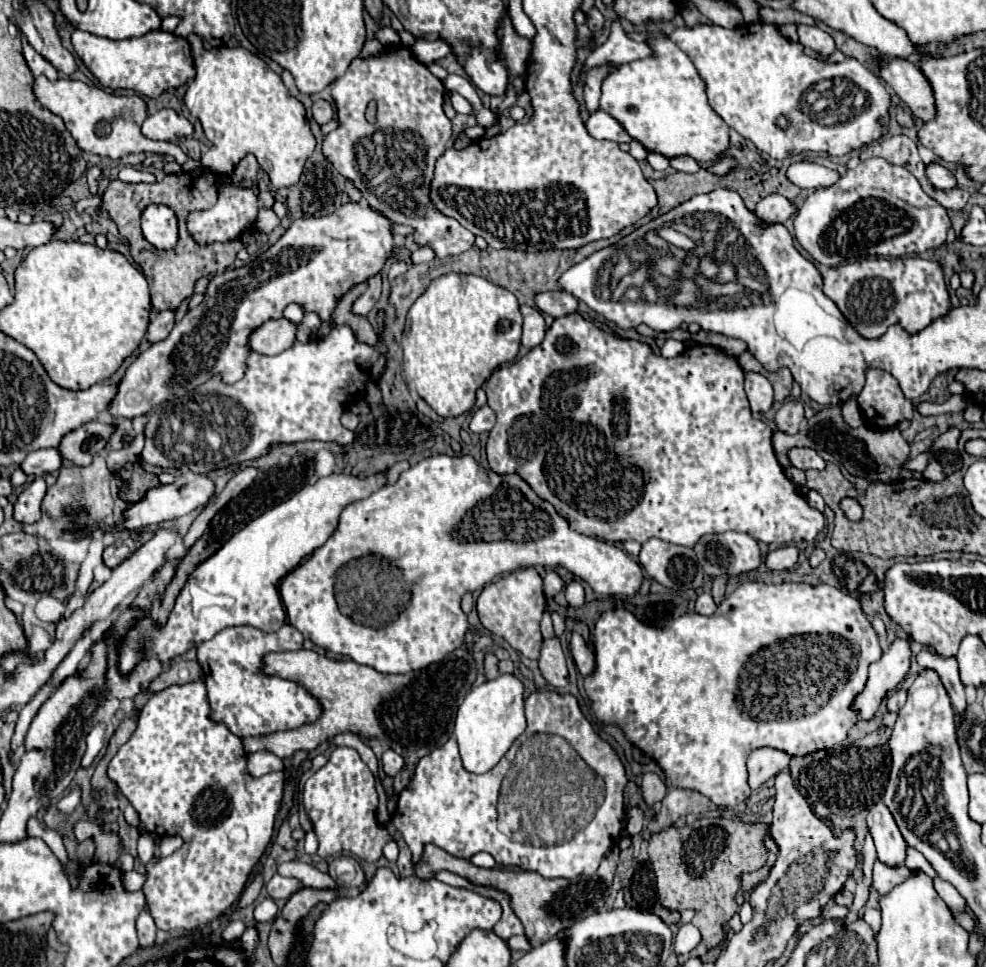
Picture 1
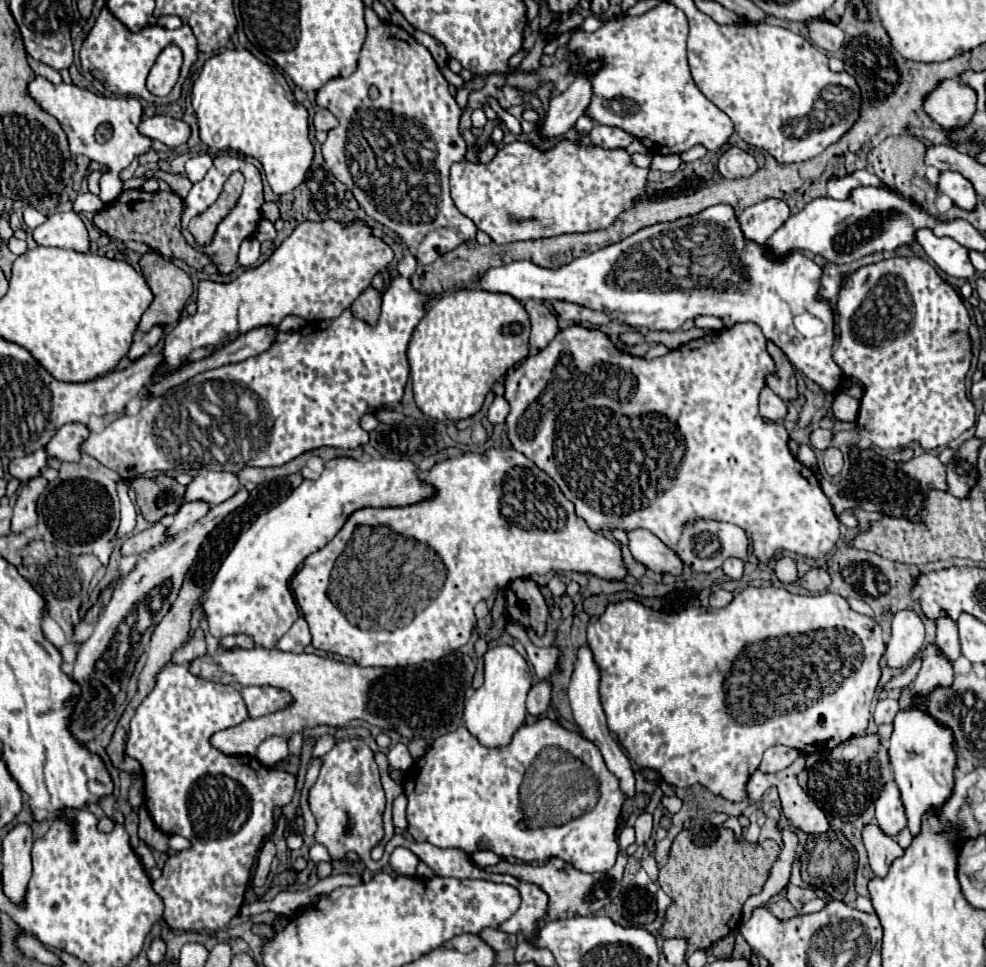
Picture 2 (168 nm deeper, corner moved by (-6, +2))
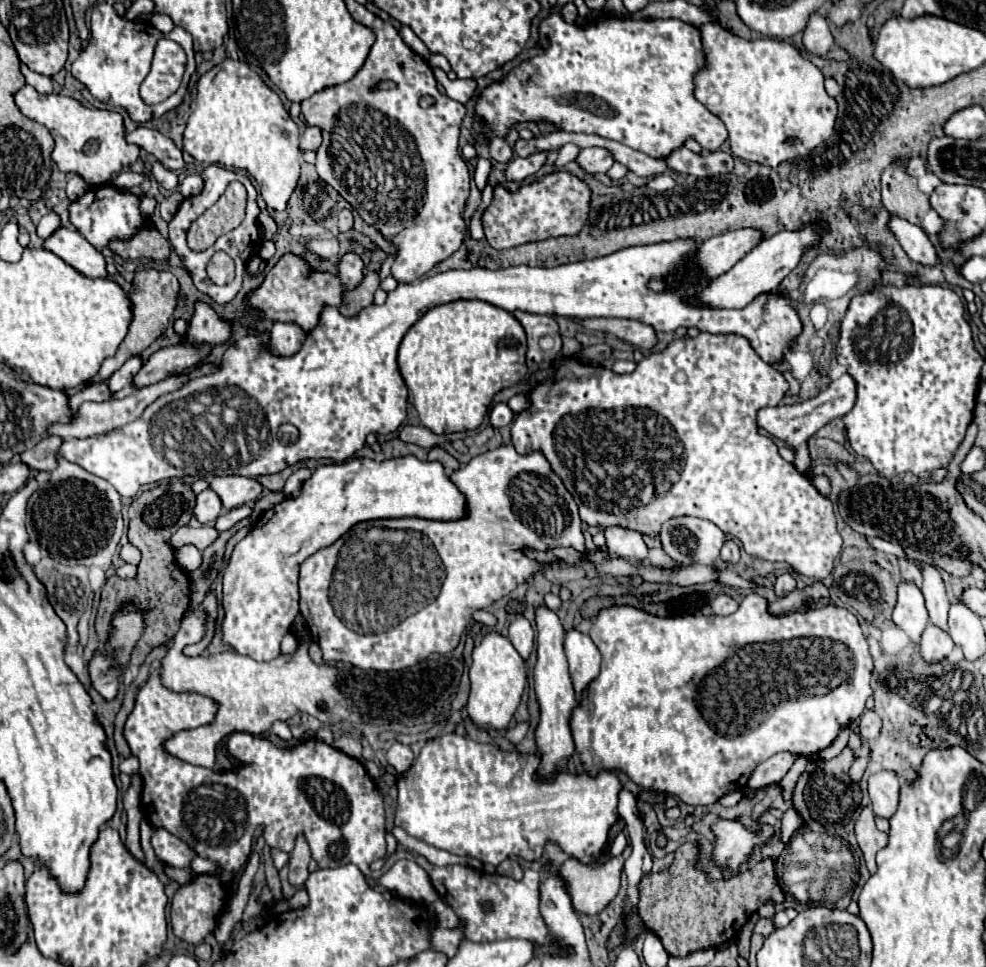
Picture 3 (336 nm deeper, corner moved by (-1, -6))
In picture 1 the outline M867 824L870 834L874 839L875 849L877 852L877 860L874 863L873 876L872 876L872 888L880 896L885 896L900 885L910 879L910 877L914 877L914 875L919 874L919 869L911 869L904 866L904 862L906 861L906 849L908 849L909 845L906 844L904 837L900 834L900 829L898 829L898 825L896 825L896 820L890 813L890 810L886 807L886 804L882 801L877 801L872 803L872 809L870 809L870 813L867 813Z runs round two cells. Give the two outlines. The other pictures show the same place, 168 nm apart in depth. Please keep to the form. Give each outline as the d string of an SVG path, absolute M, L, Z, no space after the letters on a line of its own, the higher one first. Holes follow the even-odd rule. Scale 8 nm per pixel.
M884 802L872 803L872 809L867 813L867 824L876 845L877 860L888 867L904 865L909 845Z
M876 860L874 863L873 876L872 876L872 888L880 896L885 896L900 885L910 879L910 877L914 877L914 875L919 874L919 869L911 869L905 867L904 865L900 865L900 867L888 867L888 865L884 865L880 860Z

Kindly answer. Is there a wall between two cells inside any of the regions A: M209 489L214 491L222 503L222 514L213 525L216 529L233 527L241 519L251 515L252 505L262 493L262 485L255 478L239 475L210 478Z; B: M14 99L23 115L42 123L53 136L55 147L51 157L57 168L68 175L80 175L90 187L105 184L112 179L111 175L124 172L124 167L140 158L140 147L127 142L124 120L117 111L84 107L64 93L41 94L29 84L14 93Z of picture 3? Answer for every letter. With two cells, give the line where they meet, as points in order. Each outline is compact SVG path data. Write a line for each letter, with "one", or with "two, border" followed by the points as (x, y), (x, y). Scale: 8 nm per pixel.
A: two, border (250, 504), (242, 504), (222, 512)
B: one

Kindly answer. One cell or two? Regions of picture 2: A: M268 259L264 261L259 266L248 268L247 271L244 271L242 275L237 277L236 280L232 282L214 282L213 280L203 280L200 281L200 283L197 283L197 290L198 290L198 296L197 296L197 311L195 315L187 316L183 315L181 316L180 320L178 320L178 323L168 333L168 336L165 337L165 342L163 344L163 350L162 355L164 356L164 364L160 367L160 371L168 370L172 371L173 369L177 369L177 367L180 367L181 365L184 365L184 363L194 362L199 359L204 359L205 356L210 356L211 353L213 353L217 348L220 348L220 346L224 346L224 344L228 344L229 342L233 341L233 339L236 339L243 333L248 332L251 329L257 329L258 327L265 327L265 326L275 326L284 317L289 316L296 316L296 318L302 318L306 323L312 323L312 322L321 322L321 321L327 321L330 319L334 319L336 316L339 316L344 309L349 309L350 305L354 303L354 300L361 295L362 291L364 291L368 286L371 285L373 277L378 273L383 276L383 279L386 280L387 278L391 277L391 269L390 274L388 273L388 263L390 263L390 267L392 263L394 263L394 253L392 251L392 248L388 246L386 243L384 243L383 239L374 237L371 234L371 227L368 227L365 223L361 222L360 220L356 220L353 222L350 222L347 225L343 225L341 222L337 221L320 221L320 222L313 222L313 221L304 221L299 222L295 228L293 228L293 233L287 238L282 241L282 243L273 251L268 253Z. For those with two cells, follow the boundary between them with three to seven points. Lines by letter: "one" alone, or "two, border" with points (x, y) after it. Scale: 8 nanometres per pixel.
A: one

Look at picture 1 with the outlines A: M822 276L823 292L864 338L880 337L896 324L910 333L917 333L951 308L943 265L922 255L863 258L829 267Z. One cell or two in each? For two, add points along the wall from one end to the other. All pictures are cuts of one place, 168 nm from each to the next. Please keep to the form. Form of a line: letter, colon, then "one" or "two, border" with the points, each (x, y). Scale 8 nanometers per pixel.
A: one

